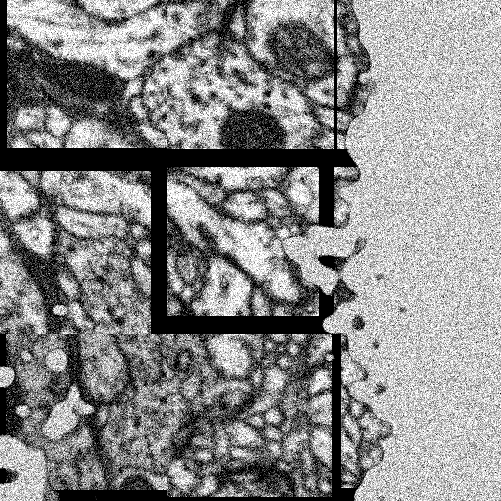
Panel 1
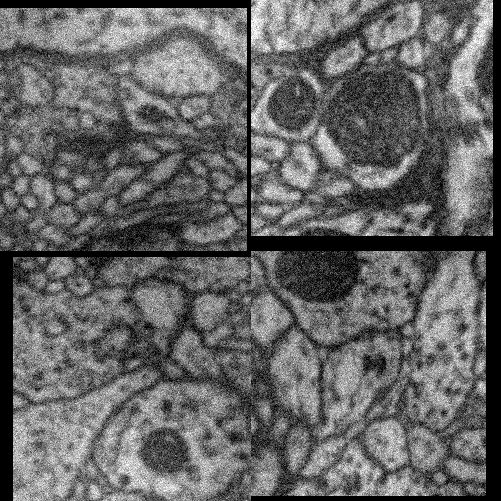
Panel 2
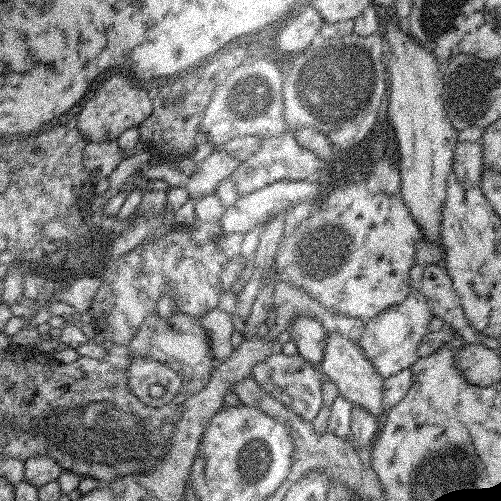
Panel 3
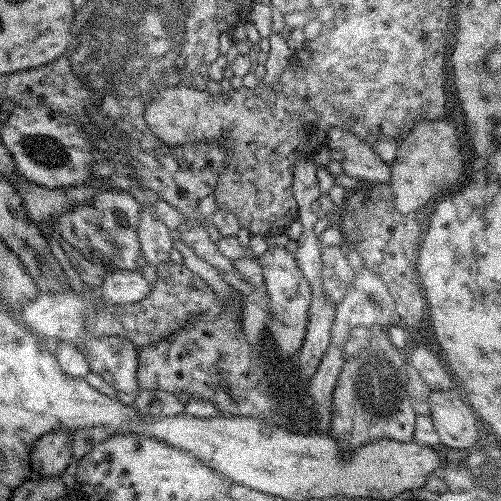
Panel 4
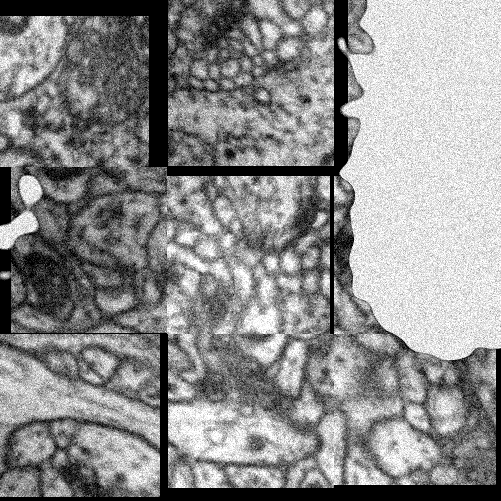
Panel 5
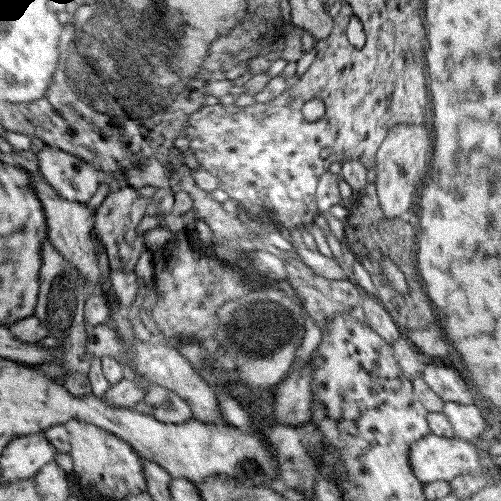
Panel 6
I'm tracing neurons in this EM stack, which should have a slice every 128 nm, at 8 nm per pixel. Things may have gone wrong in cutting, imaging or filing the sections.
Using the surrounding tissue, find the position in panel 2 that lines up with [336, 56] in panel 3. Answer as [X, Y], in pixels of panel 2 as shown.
[376, 86]

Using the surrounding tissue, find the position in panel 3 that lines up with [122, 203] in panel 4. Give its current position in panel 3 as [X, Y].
[254, 385]

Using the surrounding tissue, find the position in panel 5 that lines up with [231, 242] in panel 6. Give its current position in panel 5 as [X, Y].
[230, 272]

